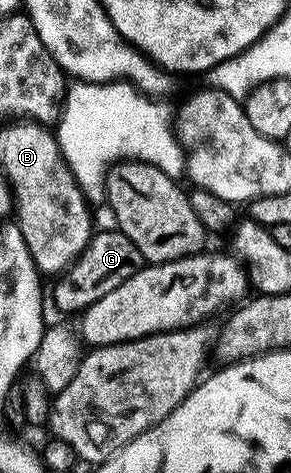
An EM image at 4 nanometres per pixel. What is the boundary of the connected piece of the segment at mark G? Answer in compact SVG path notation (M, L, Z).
M117 229L95 230L90 236L89 245L79 253L77 259L57 280L59 283L54 287L55 309L63 311L66 315L72 314L73 311L85 312L91 304L100 301L104 293L112 293L116 285L124 285L124 281L128 281L128 277L137 273L143 263L144 258L138 251L138 246L124 232Z

